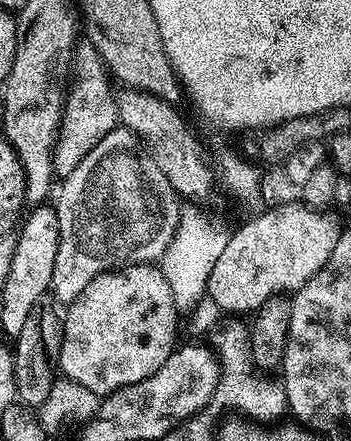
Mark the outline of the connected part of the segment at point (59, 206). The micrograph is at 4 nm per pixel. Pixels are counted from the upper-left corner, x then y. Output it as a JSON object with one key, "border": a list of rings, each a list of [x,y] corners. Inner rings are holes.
{"border":[[[118,126],[78,166],[74,174],[59,181],[58,191],[54,196],[54,207],[58,214],[58,258],[54,258],[51,295],[61,305],[73,304],[104,272],[115,272],[131,264],[150,264],[161,259],[164,251],[175,238],[182,217],[182,198],[170,184],[170,178],[162,170],[155,156],[142,143],[139,136],[131,129]]]}

